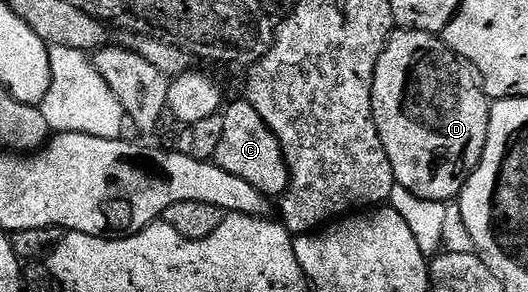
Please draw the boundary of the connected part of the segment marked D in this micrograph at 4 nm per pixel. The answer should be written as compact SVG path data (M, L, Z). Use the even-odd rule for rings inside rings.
M398 28L390 33L383 55L379 55L379 63L375 67L375 75L373 76L373 118L375 119L375 127L377 128L383 151L387 151L387 159L391 159L394 182L402 185L411 195L415 195L419 199L444 203L456 202L465 189L466 183L469 182L469 177L473 173L474 167L481 162L483 147L487 143L490 104L490 98L486 97L484 88L480 80L475 76L474 70L466 62L462 61L457 54L446 47L444 40L438 34L403 28Z

